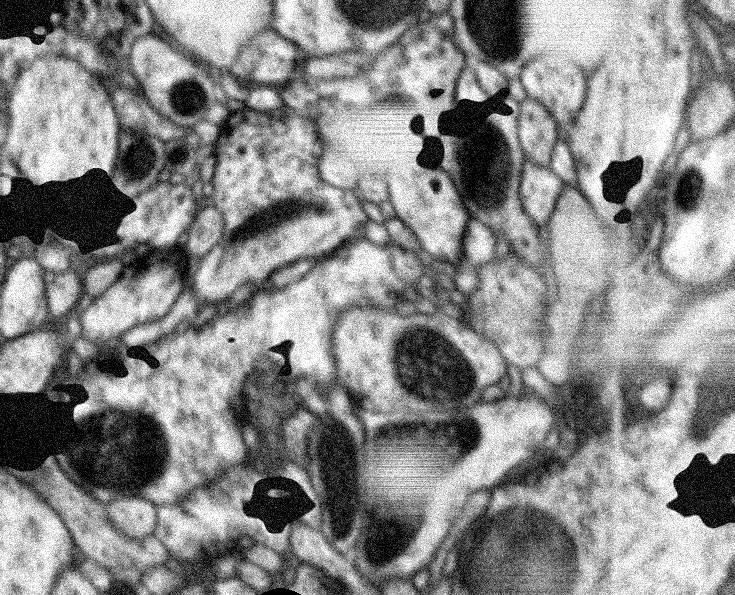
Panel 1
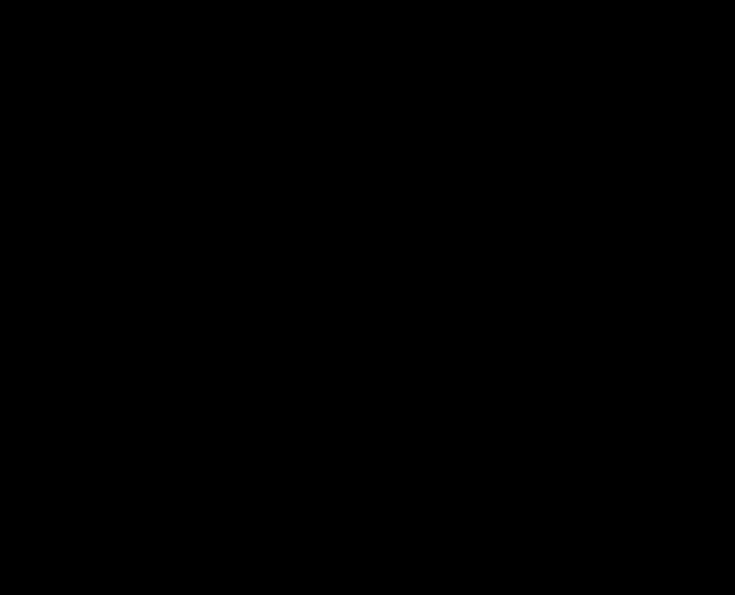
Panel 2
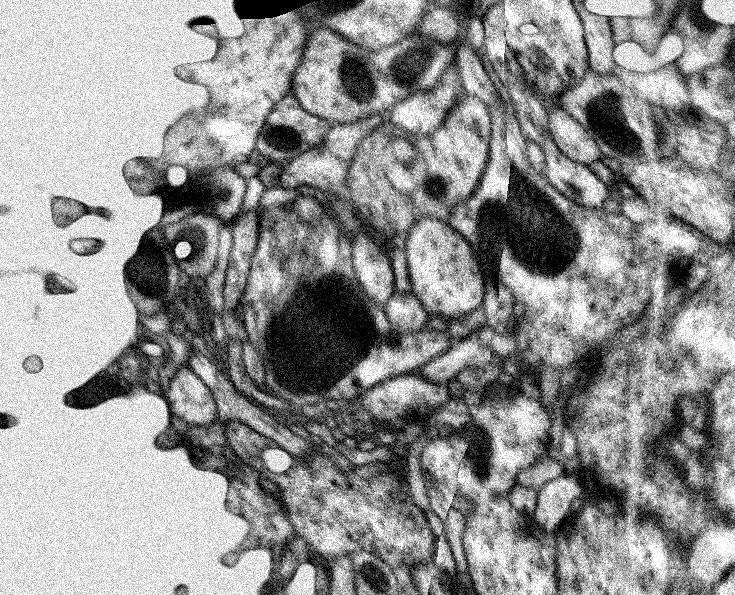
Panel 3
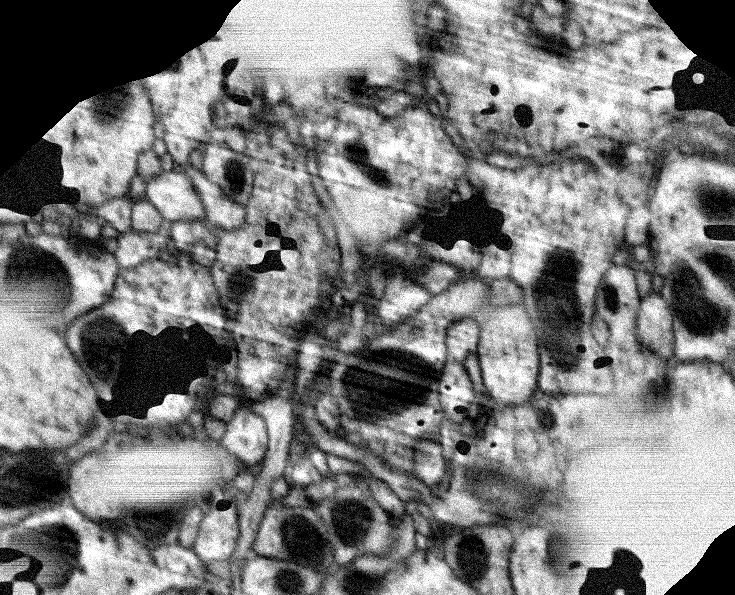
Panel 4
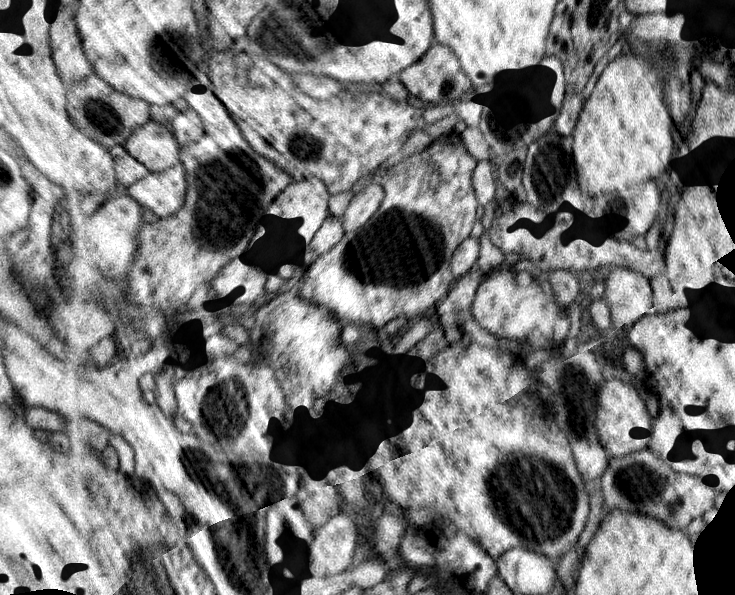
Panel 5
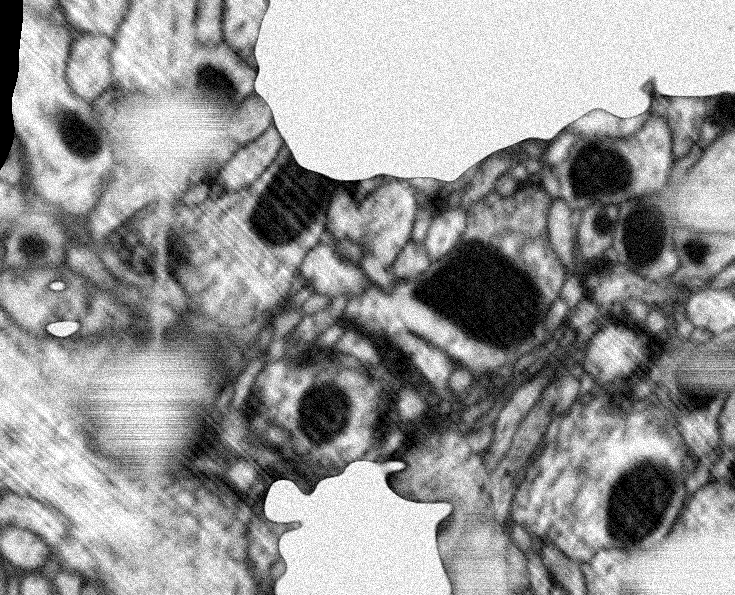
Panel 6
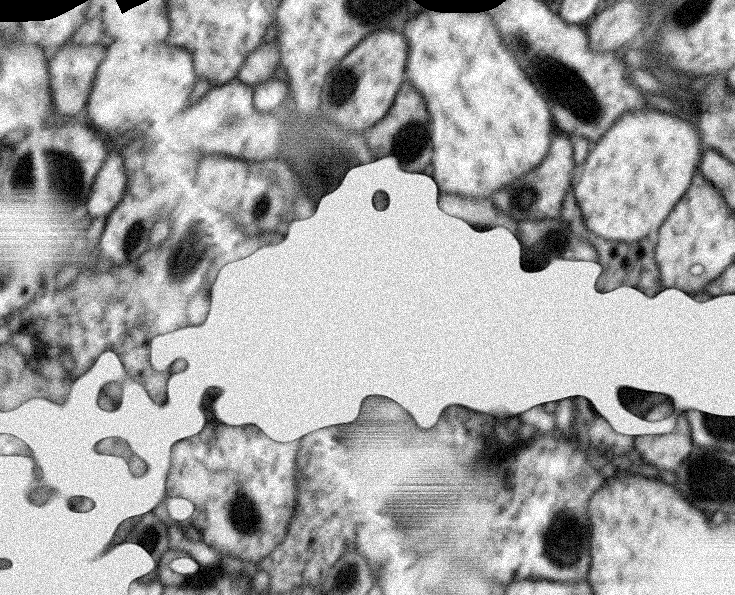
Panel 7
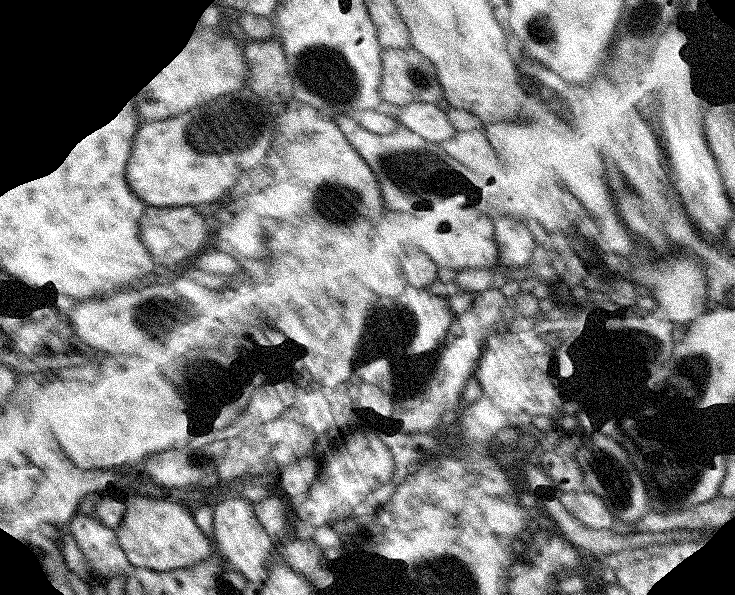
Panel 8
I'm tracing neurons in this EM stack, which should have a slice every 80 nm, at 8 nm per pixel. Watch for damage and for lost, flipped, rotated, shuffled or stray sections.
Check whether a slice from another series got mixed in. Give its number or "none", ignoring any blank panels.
none

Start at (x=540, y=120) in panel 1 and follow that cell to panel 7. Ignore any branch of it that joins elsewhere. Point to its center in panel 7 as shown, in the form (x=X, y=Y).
(x=109, y=184)

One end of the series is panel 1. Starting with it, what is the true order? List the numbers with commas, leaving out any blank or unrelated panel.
1, 8, 5, 6, 3, 4, 7

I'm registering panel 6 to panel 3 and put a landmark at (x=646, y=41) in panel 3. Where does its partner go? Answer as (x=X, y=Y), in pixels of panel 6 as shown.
(x=157, y=6)

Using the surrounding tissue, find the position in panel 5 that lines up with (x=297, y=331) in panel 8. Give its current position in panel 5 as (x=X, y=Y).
(x=465, y=178)

